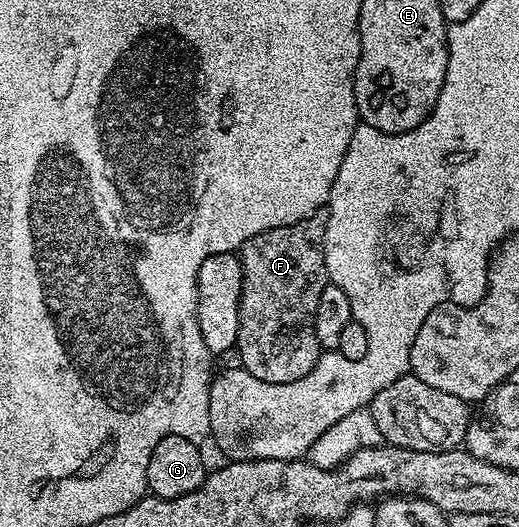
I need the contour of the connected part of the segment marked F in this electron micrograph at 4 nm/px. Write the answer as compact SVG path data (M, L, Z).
M329 207L321 208L300 222L256 234L242 243L242 293L236 346L240 350L243 368L248 370L248 374L252 374L252 378L260 378L260 382L296 382L303 380L311 370L319 367L318 355L323 355L324 350L316 338L314 315L320 302L320 293L328 282L324 262L324 234L329 213Z

